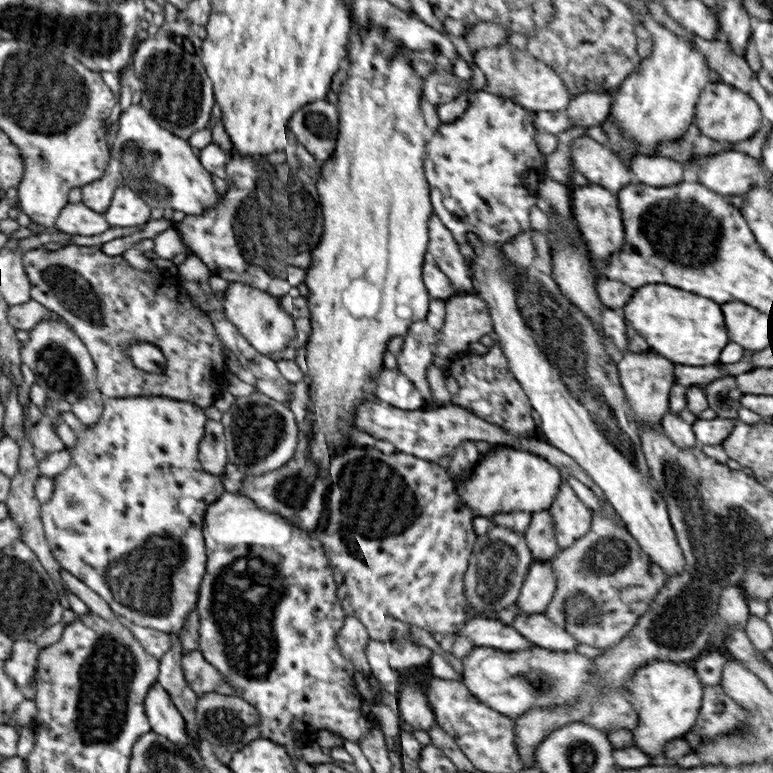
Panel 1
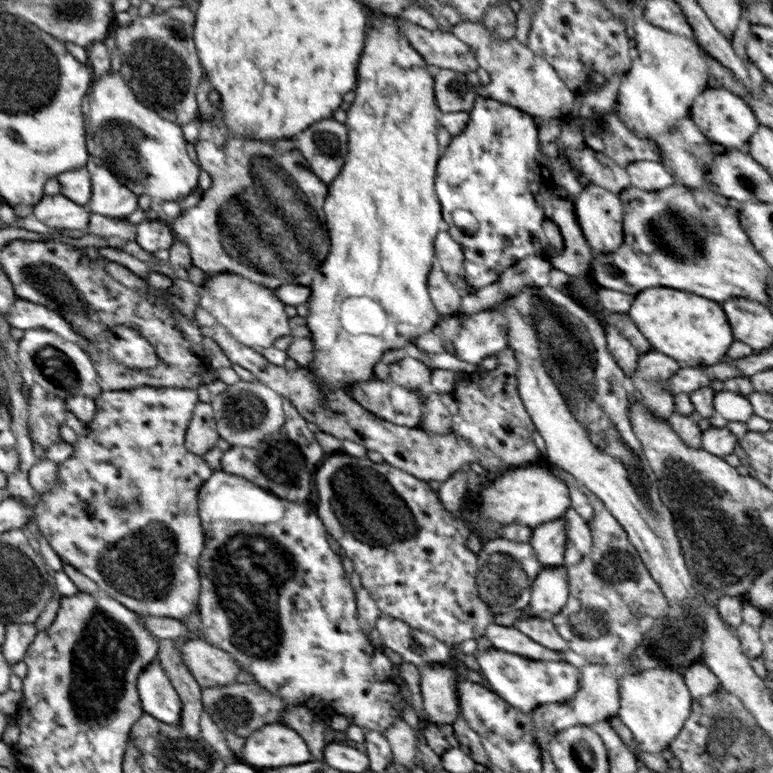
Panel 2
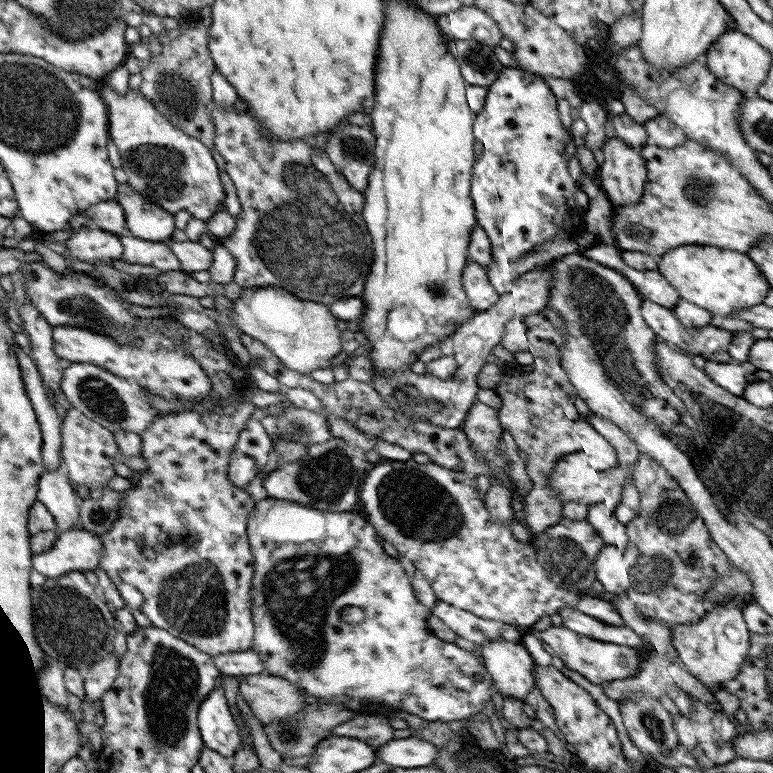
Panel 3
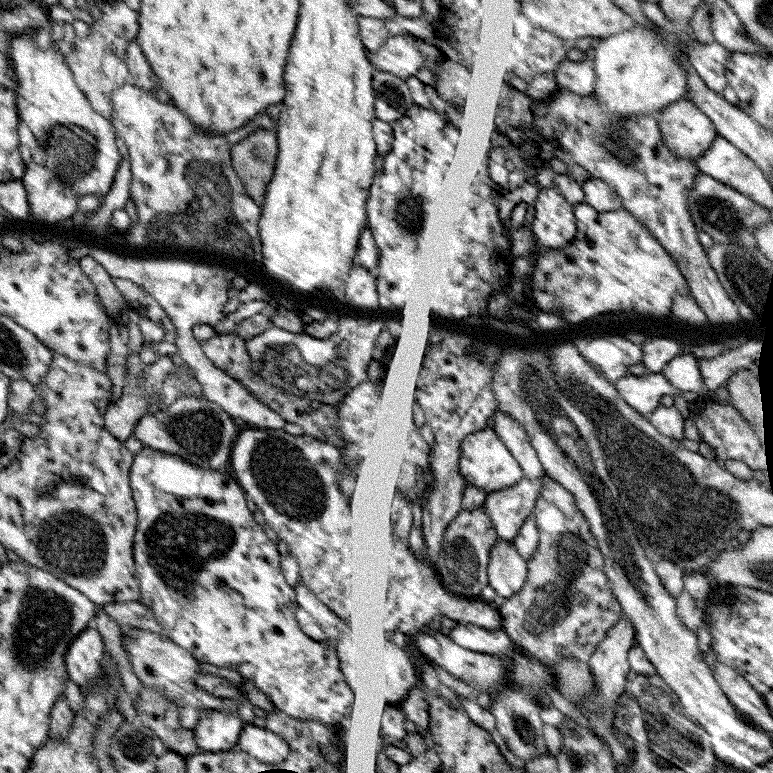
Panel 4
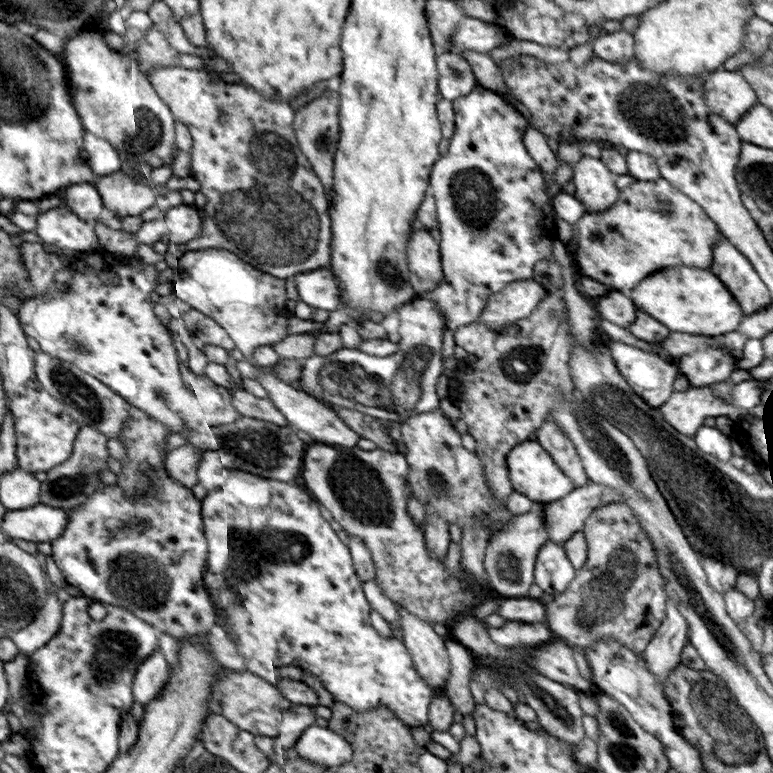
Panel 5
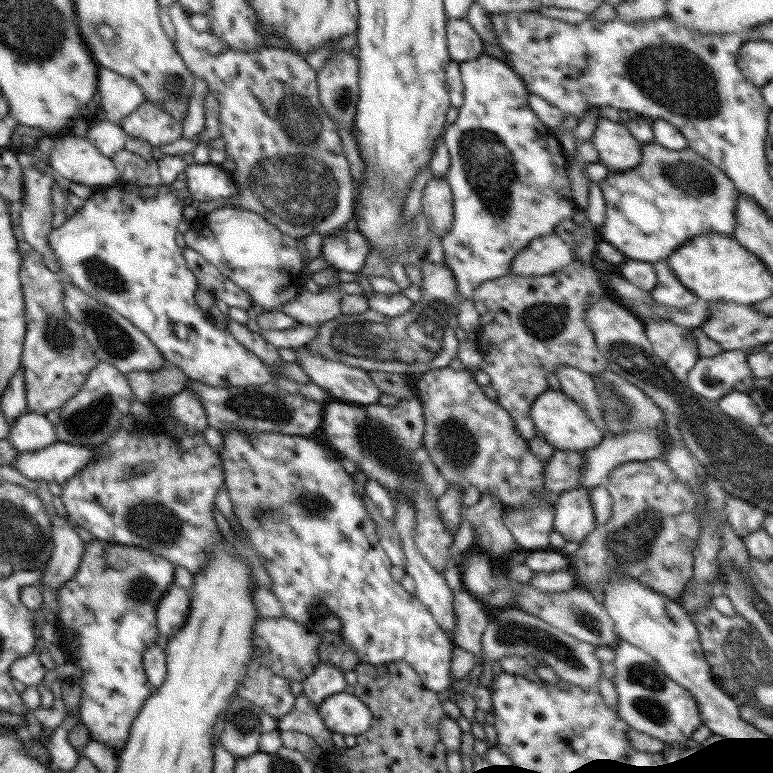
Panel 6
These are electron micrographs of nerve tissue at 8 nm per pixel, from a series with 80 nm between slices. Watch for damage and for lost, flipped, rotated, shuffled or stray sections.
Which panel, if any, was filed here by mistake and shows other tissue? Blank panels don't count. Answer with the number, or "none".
none

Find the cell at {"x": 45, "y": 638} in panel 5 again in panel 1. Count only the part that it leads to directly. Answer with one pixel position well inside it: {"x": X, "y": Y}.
{"x": 21, "y": 666}

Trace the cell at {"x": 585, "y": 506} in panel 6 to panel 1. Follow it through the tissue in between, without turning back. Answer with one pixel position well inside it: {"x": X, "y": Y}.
{"x": 539, "y": 587}

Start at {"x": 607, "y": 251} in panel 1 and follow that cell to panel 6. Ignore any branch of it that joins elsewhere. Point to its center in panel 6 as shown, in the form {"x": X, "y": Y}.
{"x": 620, "y": 151}

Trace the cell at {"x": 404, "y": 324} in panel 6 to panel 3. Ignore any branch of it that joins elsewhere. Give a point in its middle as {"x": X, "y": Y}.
{"x": 444, "y": 403}

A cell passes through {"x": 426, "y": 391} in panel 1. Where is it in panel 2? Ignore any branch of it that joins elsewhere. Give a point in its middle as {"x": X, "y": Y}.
{"x": 413, "y": 375}

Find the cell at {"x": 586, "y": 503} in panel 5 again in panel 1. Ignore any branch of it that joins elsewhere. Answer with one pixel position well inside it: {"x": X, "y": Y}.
{"x": 540, "y": 536}

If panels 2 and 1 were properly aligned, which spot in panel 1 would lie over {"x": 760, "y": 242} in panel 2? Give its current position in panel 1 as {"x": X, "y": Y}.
{"x": 763, "y": 241}

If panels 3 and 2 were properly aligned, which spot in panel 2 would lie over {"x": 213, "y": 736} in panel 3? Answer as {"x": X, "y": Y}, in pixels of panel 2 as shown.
{"x": 150, "y": 700}

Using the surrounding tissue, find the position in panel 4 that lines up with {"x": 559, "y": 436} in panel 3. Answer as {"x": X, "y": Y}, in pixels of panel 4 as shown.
{"x": 464, "y": 417}

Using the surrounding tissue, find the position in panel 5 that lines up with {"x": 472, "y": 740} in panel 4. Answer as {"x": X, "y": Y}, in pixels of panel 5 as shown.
{"x": 514, "y": 733}

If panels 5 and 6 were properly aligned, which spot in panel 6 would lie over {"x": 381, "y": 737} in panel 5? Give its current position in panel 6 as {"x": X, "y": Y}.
{"x": 401, "y": 700}

